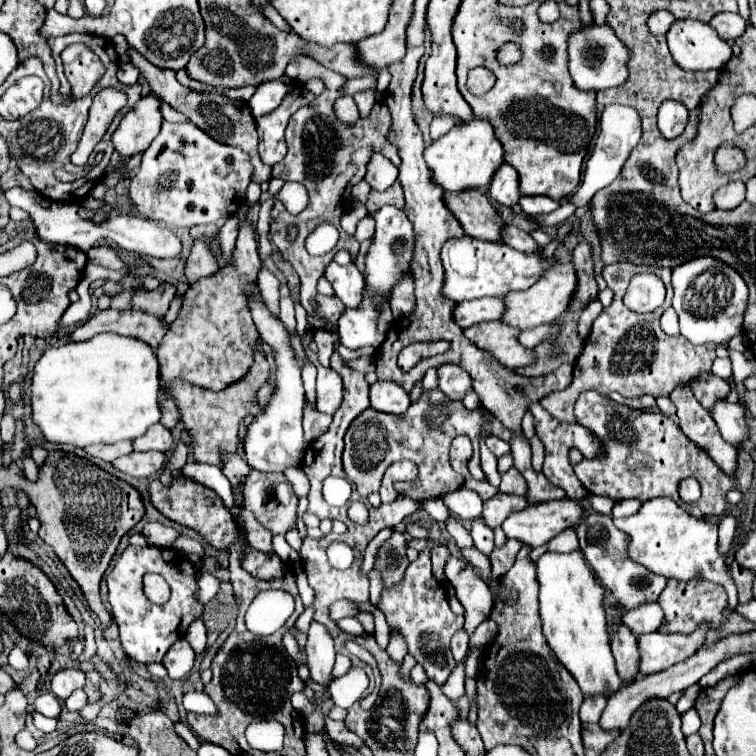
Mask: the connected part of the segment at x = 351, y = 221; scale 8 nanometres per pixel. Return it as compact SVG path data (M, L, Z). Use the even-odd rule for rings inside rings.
M364 204L352 205L350 209L341 216L340 225L347 234L354 236L357 224L361 219L367 216L367 214L368 211Z

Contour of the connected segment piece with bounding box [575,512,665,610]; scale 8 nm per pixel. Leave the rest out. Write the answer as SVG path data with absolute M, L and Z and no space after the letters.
M593 512L575 530L577 530L577 538L585 554L585 560L591 564L595 576L605 586L605 590L617 598L617 602L621 604L621 610L633 610L637 606L643 606L645 602L657 602L657 596L665 588L665 576L651 574L651 570L637 566L637 562L629 558L627 554L629 538L625 538L625 534L621 534L621 530L615 528L611 516Z

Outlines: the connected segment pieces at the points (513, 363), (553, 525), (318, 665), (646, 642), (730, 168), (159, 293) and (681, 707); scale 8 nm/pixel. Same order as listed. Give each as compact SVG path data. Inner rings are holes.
M501 320L479 322L465 330L465 336L473 340L483 350L489 350L501 364L509 368L521 368L535 362L533 350L519 344L517 336L521 330L515 326L503 324Z
M571 498L541 502L537 506L527 506L521 512L509 514L501 524L507 538L517 538L531 548L547 544L559 532L575 528L583 520L583 504Z
M311 622L305 654L307 654L307 666L311 670L311 678L327 686L331 680L331 668L335 664L335 650L333 650L333 638L323 624Z
M699 626L691 634L643 634L639 638L639 670L641 674L661 672L699 650L705 642L705 626Z
M725 142L725 146L721 146L721 150L717 150L714 161L718 172L733 173L745 165L745 152L737 150L737 146L733 146L733 142Z
M163 282L155 290L147 290L147 292L137 290L133 294L133 302L131 304L137 310L145 310L145 312L151 312L155 316L165 316L173 296L175 296L175 286L171 282Z
M693 684L693 686L689 686L689 688L687 688L687 690L681 694L679 702L675 704L677 712L679 712L679 714L683 714L683 712L687 712L689 708L693 708L693 704L695 704L695 700L697 700L699 692L701 692L701 686L699 686L699 684Z

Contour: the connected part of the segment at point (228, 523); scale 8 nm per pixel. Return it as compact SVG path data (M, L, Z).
M177 476L173 480L173 484L169 488L161 486L161 482L155 478L151 484L149 484L149 492L151 492L151 502L153 506L163 514L167 516L169 520L181 524L181 526L187 526L187 528L193 528L195 532L199 532L207 542L211 542L213 546L217 546L219 550L227 550L229 544L237 542L239 540L239 530L237 530L237 524L233 522L225 502L221 500L221 496L217 492L213 492L211 488L207 486L201 486L189 478L183 478L183 476Z

